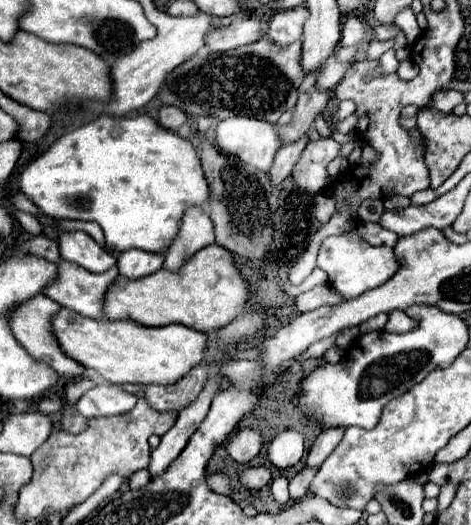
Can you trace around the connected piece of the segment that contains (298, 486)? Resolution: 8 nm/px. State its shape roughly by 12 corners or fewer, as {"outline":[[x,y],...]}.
{"outline":[[317,469],[299,471],[291,483],[291,499],[303,497]]}

